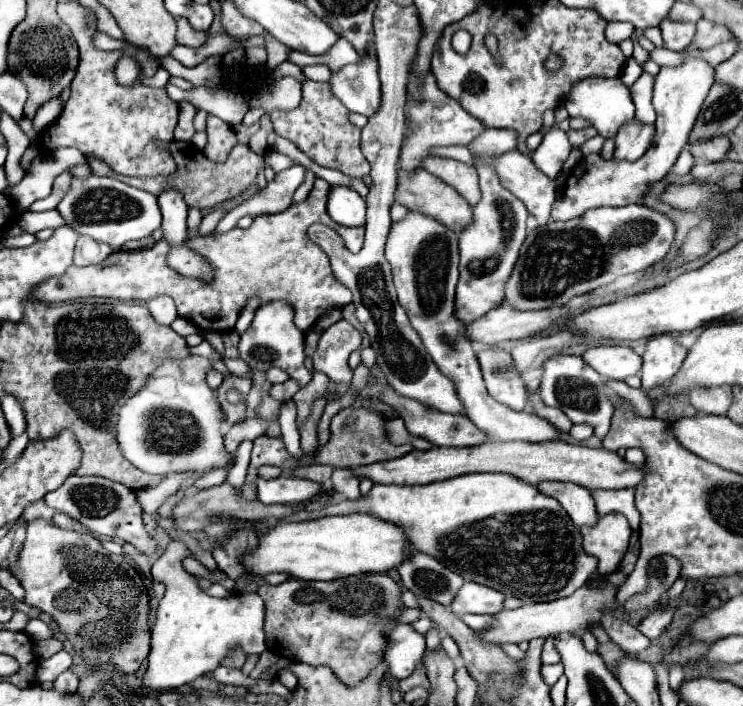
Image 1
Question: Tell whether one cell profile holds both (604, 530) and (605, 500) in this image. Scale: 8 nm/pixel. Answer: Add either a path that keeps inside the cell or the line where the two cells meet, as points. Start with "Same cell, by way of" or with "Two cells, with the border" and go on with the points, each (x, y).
Two cells, with the border (600, 518), (612, 512), (620, 513), (621, 515), (624, 515), (627, 518), (627, 521), (629, 522), (630, 528), (632, 530)

